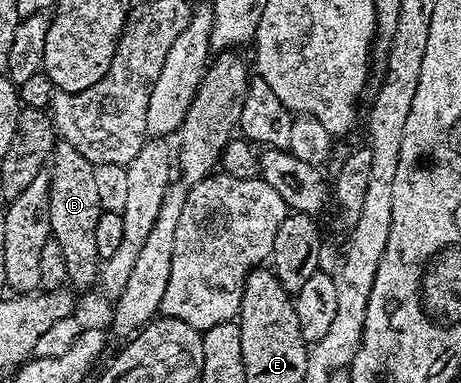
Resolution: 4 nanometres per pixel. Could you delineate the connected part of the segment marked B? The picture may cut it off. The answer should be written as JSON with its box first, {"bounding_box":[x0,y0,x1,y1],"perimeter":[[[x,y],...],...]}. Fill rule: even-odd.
{"bounding_box":[49,141,105,288],"perimeter":[[[59,141],[51,150],[49,170],[51,172],[49,193],[51,238],[57,241],[57,245],[61,245],[61,253],[65,253],[67,283],[72,288],[94,288],[101,266],[96,246],[97,221],[105,210],[103,195],[99,192],[99,179],[95,176],[96,164],[81,157],[81,153],[73,149],[73,145]]]}

